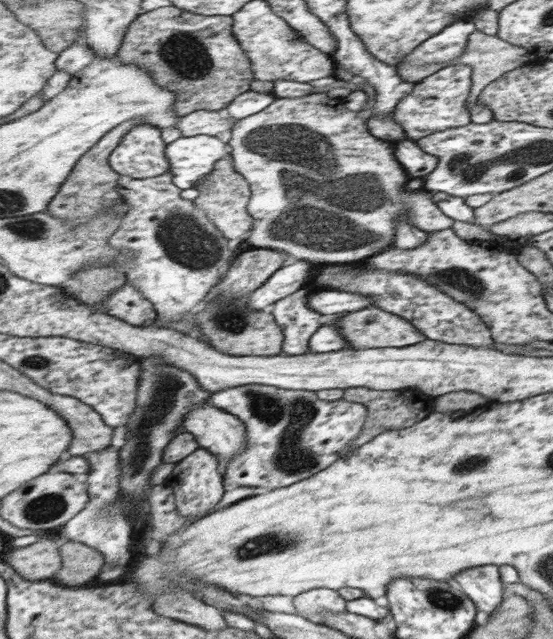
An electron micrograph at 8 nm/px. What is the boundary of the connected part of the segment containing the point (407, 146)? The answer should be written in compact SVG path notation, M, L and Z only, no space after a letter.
M403 137L401 141L395 141L394 147L399 161L405 166L407 173L411 174L411 181L407 184L410 191L424 189L425 178L435 170L439 159L435 155L425 153L415 141Z

